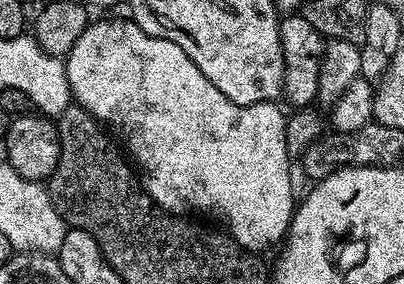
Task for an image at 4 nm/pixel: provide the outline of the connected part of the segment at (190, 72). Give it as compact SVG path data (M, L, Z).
M130 18L99 20L96 24L95 21L88 23L87 29L77 38L77 42L73 42L73 50L66 56L65 63L74 103L78 104L80 108L84 108L93 119L102 122L104 125L111 124L112 129L110 128L110 131L114 133L117 140L117 135L119 135L120 141L118 140L118 143L122 145L125 152L125 147L127 147L128 153L126 152L126 155L133 161L134 167L141 177L143 191L155 201L158 207L172 214L183 214L186 213L186 208L192 208L193 211L200 212L203 216L212 216L213 219L220 220L224 224L222 227L225 229L226 235L252 254L259 254L262 248L267 248L270 244L275 243L278 245L284 239L287 225L291 223L293 215L293 200L291 204L291 176L287 173L289 153L283 141L285 112L278 108L278 103L268 102L266 104L254 104L253 106L241 106L229 102L229 98L225 98L225 94L221 94L201 74L201 70L197 70L197 66L183 53L181 46L151 36L145 30L138 28L135 21Z

